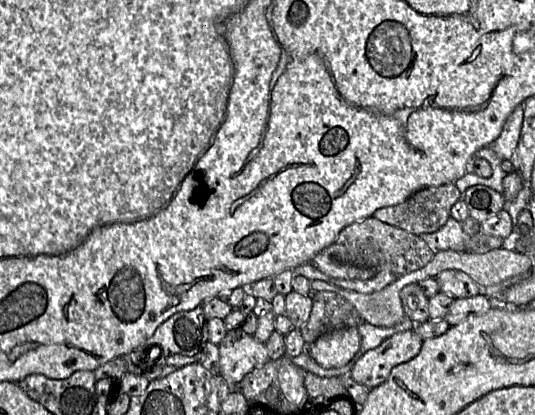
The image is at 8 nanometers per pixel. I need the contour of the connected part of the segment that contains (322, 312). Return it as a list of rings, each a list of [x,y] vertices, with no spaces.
[[[329,291],[312,293],[310,316],[299,328],[306,344],[329,331],[358,327],[364,321],[356,308],[340,295]]]

